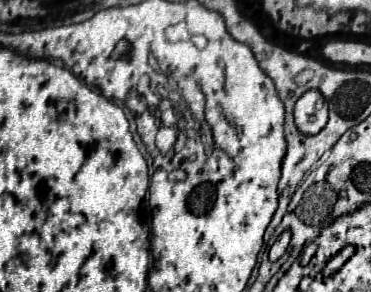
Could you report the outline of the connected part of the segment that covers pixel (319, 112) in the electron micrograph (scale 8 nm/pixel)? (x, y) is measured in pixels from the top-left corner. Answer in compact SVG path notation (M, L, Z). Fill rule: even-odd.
M306 91L294 107L296 127L304 135L316 135L328 121L328 105L320 91Z

